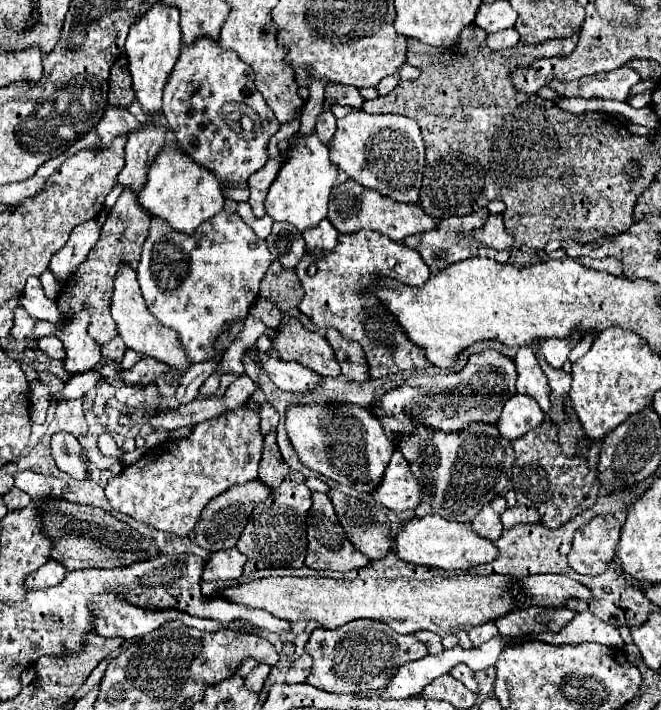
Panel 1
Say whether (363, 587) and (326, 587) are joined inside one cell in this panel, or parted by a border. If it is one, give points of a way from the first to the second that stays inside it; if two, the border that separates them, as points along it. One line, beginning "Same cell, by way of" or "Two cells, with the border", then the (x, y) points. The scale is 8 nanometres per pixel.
Same cell, by way of (345, 594)

